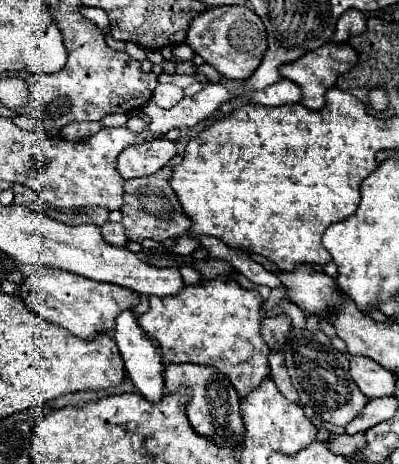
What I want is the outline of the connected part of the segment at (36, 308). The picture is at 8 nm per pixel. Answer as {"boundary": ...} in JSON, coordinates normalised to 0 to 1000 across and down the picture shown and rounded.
{"boundary":[[[93,578],[78,595],[63,599],[48,634],[58,651],[103,685],[158,703],[178,720],[213,733],[238,733],[243,724],[283,711],[288,685],[348,655],[348,638],[318,621],[298,621],[268,608],[238,608],[148,578]]]}

